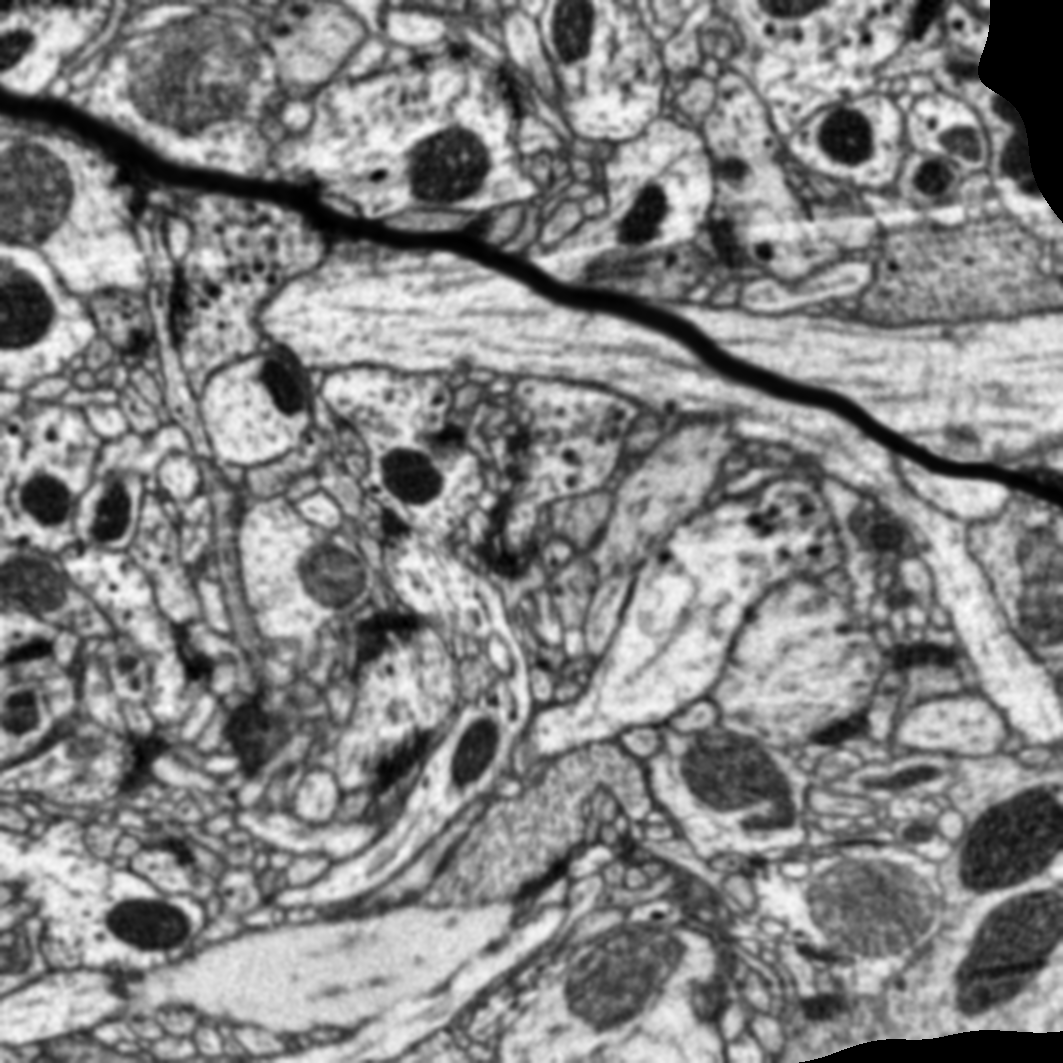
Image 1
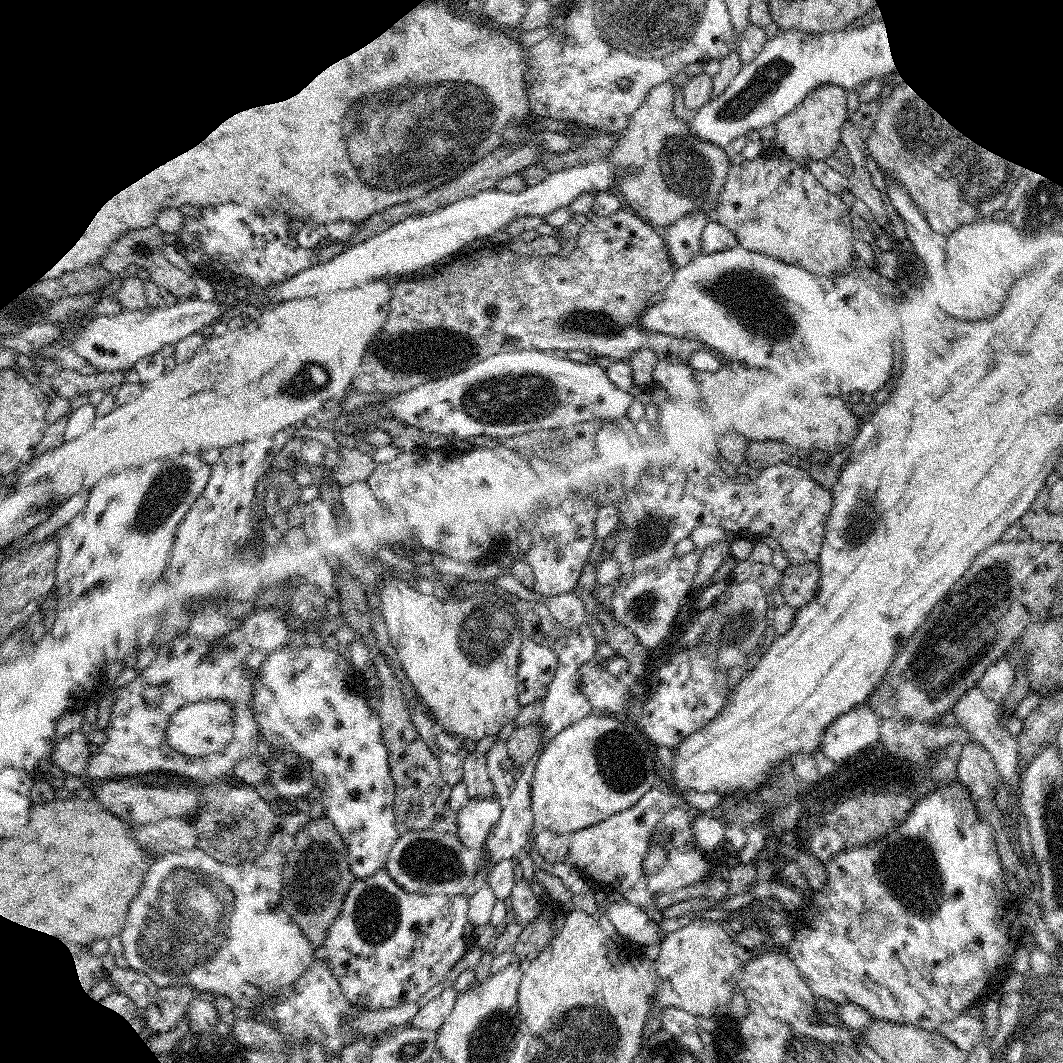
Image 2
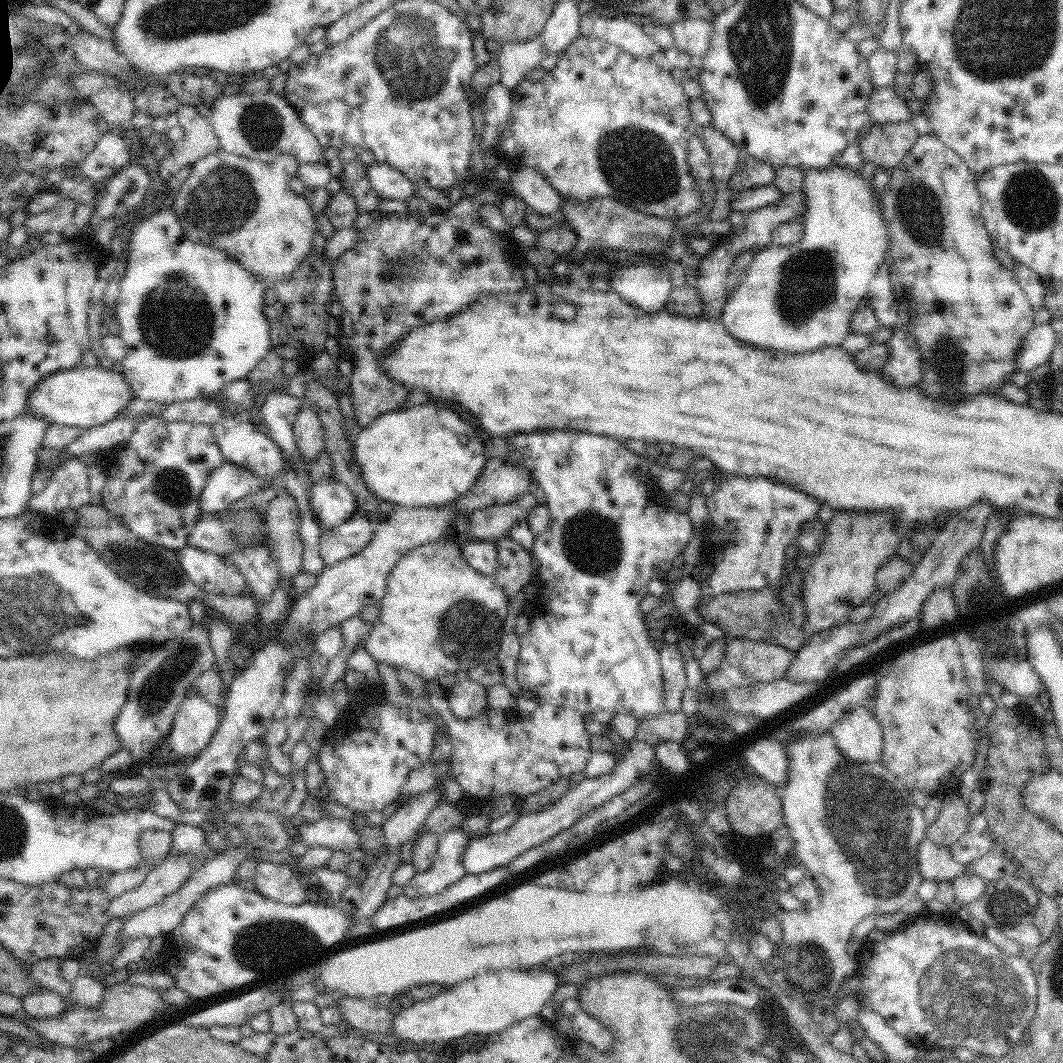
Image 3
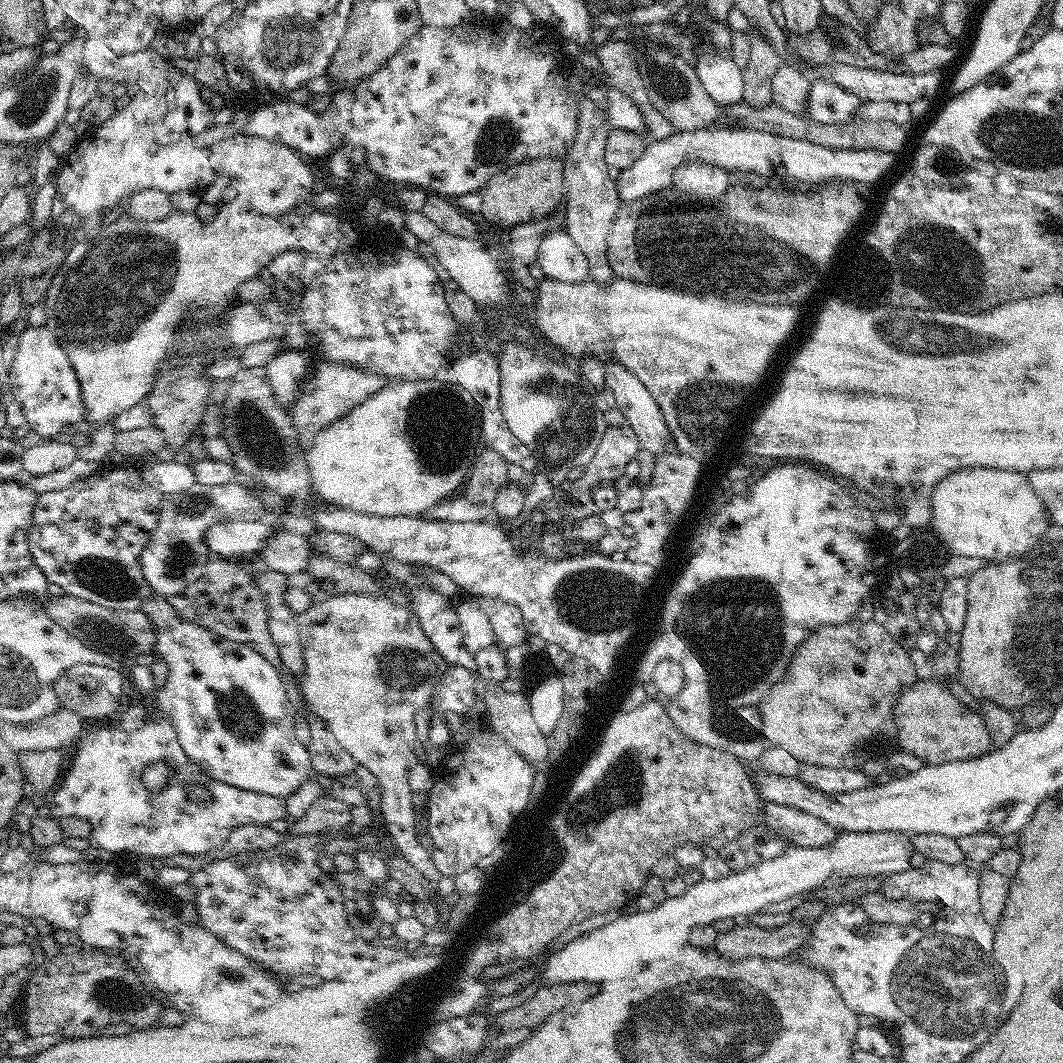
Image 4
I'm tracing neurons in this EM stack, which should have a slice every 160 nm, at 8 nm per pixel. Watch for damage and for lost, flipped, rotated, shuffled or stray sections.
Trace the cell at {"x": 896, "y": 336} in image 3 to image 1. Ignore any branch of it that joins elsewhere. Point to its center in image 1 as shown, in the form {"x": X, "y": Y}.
{"x": 767, "y": 295}

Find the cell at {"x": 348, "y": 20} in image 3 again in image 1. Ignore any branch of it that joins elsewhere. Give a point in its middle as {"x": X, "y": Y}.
{"x": 154, "y": 16}

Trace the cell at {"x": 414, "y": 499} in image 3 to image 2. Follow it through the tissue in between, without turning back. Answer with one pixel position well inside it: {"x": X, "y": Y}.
{"x": 596, "y": 769}

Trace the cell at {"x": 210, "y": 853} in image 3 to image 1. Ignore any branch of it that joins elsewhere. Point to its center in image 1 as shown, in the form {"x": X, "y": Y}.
{"x": 101, "y": 917}

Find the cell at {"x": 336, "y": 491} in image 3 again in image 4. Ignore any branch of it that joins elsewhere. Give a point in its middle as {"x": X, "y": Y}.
{"x": 236, "y": 540}

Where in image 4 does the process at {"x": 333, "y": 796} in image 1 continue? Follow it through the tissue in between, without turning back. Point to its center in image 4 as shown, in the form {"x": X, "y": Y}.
{"x": 370, "y": 665}

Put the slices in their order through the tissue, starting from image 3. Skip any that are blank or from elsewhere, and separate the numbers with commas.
3, 1, 2, 4

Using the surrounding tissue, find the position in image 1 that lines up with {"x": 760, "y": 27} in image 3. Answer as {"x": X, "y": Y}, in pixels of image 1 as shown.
{"x": 569, "y": 15}

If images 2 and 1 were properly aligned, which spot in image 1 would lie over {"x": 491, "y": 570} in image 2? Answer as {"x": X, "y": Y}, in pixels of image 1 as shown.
{"x": 375, "y": 608}

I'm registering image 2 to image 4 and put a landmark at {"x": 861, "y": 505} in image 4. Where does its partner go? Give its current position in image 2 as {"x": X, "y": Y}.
{"x": 904, "y": 337}

